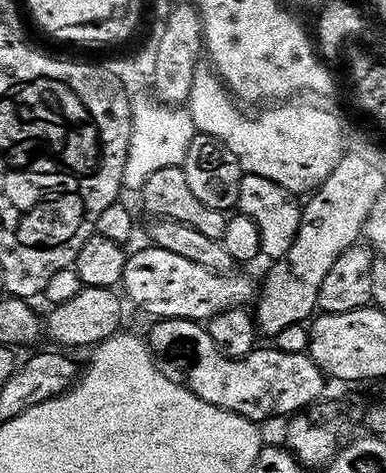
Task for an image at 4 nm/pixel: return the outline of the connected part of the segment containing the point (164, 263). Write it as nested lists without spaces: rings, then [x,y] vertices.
[[[157,246],[129,257],[121,283],[129,300],[155,319],[203,323],[233,309],[230,286],[224,282],[223,273]]]

